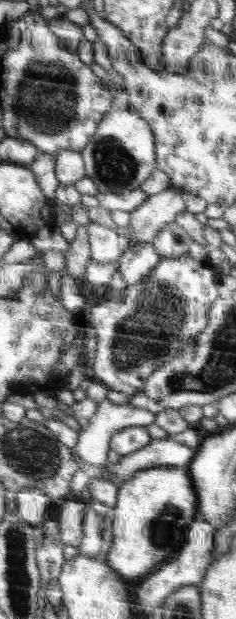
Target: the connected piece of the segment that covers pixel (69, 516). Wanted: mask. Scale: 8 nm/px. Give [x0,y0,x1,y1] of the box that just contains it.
[58,498,89,546]

